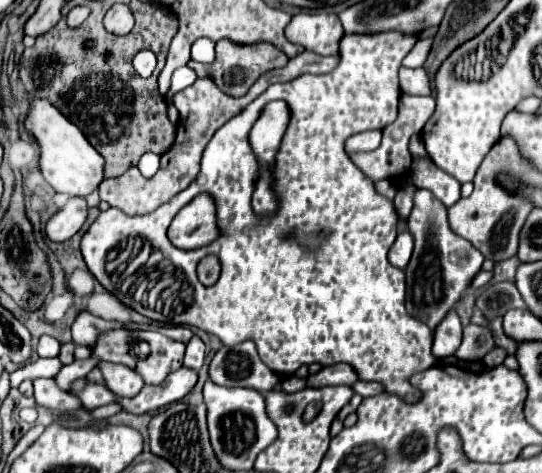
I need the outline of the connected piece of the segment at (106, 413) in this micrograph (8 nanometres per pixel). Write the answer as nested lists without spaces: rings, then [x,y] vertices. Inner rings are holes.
[[[108,404],[108,406],[98,406],[94,410],[88,410],[92,418],[110,418],[114,416],[116,412],[122,412],[122,408],[118,404]]]

